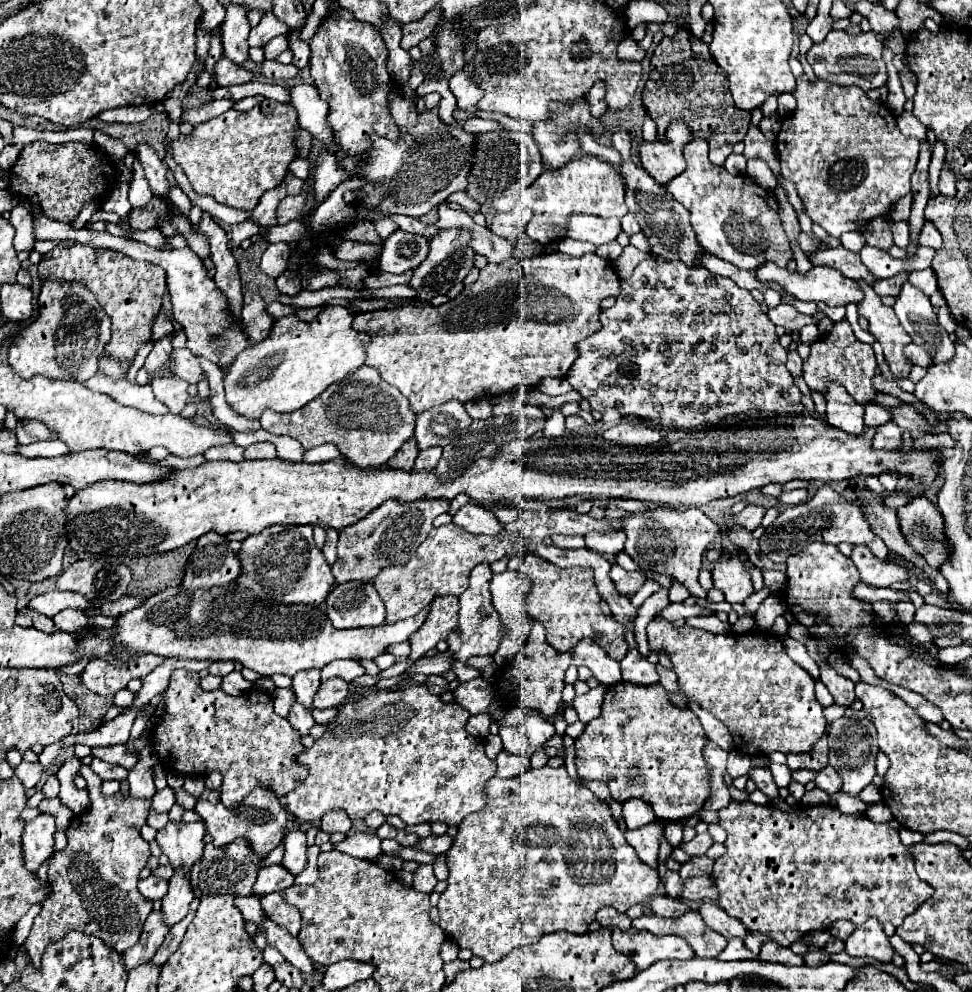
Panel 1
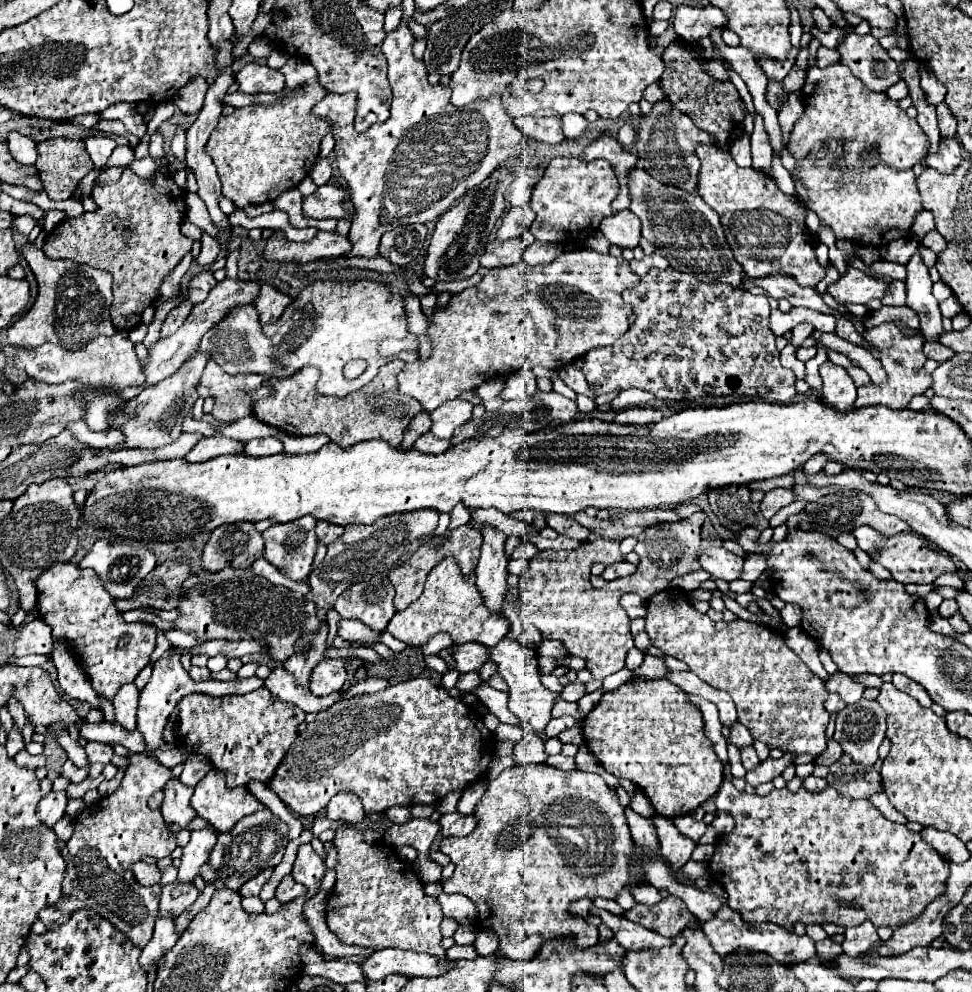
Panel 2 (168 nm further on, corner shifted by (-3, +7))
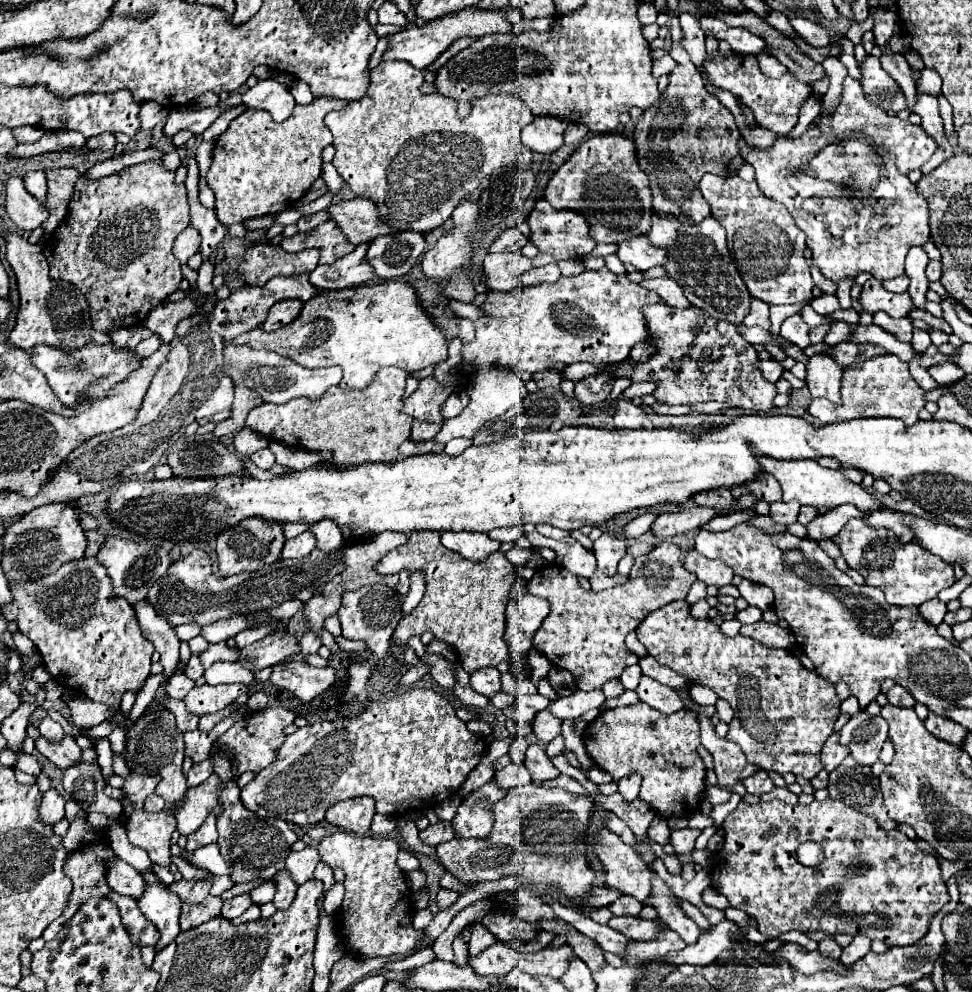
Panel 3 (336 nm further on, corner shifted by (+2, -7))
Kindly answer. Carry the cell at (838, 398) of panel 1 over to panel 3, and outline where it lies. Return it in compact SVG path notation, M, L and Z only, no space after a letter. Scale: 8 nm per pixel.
M814 355L808 363L806 385L812 397L822 397L832 403L840 403L840 371L842 367L834 363L828 355Z

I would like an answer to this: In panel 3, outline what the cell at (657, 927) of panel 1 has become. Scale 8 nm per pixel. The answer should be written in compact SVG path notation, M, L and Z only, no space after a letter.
M612 917L608 925L624 935L628 939L638 939L638 941L652 941L660 933L666 931L666 925L662 919L640 919L640 917Z

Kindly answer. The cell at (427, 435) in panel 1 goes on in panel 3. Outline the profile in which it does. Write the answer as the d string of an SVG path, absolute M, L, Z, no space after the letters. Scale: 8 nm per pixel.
M482 367L480 371L476 371L476 375L472 375L470 381L476 381L476 385L470 383L470 385L466 387L466 393L468 393L468 397L470 397L468 407L466 407L458 417L446 419L446 421L442 423L442 429L440 429L438 435L434 437L436 443L446 445L446 443L448 443L450 439L454 439L454 437L468 437L468 439L472 439L474 431L476 431L482 423L486 423L486 421L490 421L490 419L494 419L494 417L506 413L506 411L508 411L510 407L514 407L514 405L522 405L522 399L524 399L524 395L526 395L526 387L524 387L522 379L520 379L514 371L504 371L502 367Z

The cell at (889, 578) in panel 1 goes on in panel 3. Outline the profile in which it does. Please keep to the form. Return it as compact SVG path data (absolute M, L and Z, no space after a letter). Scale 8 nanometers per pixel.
M850 519L842 531L834 537L834 543L840 547L842 557L856 569L868 585L876 585L884 591L886 601L892 605L922 605L928 599L934 599L942 589L954 585L952 565L944 563L938 555L928 555L918 543L900 543L892 531L872 529L862 519Z

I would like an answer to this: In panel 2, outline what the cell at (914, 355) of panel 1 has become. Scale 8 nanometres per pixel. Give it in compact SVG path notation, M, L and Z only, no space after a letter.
M927 341L925 347L923 347L923 353L925 353L929 359L935 359L935 361L939 361L939 363L943 363L943 361L947 361L947 359L951 359L951 357L955 355L949 347L941 345L939 341L937 341L937 343L935 343L935 341Z

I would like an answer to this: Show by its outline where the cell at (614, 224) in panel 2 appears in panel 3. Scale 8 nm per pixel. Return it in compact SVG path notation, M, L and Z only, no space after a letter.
M638 235L638 237L618 243L616 255L624 265L632 265L640 271L662 265L666 261L666 251L648 245L646 235Z

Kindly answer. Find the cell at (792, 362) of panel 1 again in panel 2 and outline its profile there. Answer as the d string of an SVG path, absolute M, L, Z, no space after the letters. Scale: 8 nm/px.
M799 323L795 329L793 329L793 337L791 337L791 343L795 345L795 347L799 347L811 333L815 331L815 327L813 327L813 323Z

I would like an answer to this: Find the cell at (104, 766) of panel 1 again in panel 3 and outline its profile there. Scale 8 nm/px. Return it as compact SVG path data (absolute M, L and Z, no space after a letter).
M38 737L36 739L36 749L46 757L50 759L56 767L60 769L68 769L68 767L74 767L74 765L80 765L80 747L76 745L74 737L64 737L62 743L48 743L48 739L44 737Z

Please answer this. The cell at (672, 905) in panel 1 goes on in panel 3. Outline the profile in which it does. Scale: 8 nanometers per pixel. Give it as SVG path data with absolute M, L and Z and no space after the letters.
M622 895L620 899L616 899L612 905L610 905L610 911L614 915L632 915L632 917L638 917L640 911L642 911L642 903L638 899L632 899L632 895Z

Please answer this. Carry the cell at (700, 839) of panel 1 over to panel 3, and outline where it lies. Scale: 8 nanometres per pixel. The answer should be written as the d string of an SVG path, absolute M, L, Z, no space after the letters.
M674 829L670 835L670 845L674 847L676 855L686 855L694 849L694 841L700 835L698 829Z

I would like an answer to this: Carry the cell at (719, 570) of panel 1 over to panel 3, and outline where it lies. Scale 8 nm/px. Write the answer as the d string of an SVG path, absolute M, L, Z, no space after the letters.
M690 545L688 553L686 553L686 559L684 559L684 567L692 573L696 573L696 579L706 583L706 585L718 585L718 587L724 587L724 585L730 585L732 583L732 569L722 563L722 561L714 561L714 559L706 559L704 555L696 553L694 547Z

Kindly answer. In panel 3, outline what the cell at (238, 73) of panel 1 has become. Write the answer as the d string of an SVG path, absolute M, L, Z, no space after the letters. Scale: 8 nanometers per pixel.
M274 79L258 81L246 93L242 93L242 103L250 109L268 111L272 119L276 119L278 123L288 119L288 115L292 115L292 109L296 105L290 89Z

